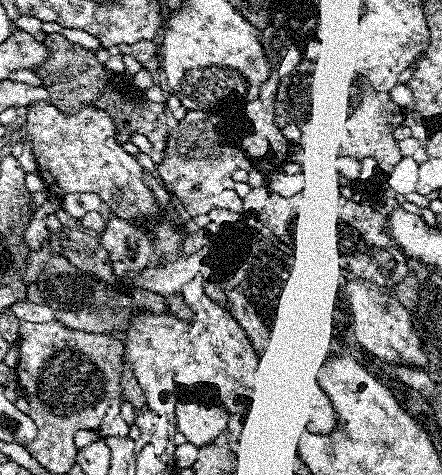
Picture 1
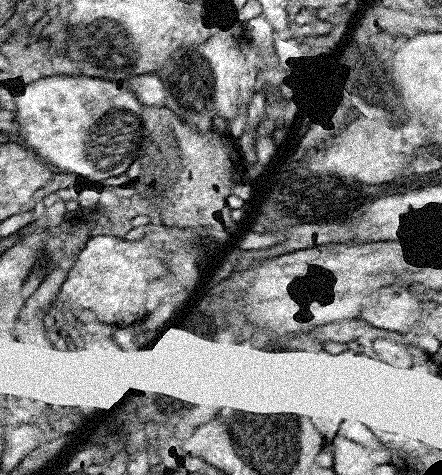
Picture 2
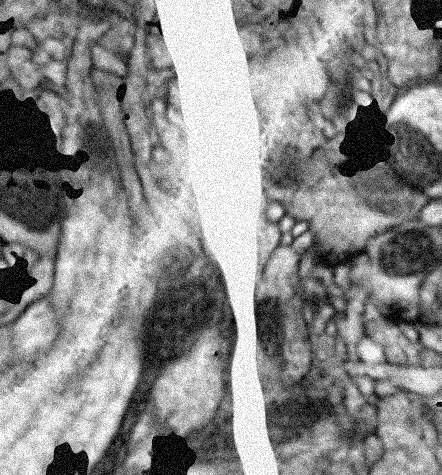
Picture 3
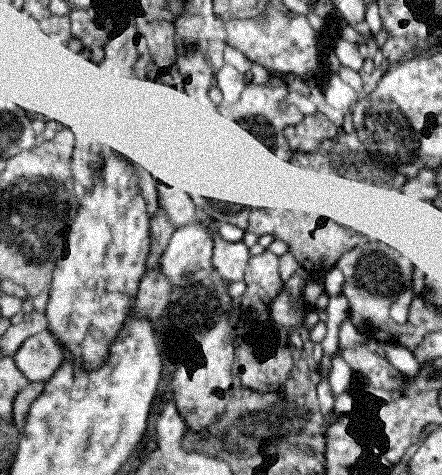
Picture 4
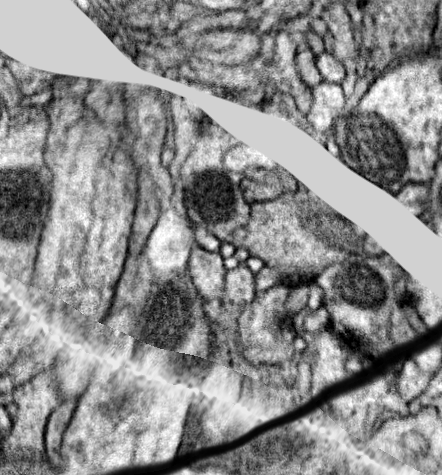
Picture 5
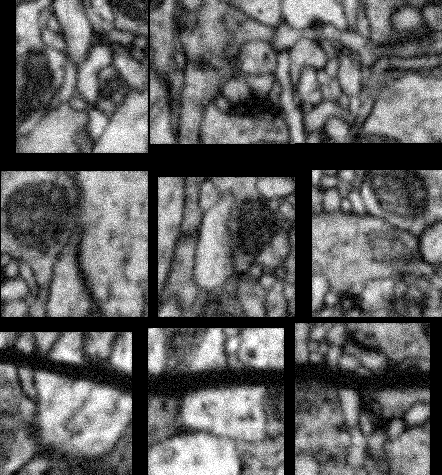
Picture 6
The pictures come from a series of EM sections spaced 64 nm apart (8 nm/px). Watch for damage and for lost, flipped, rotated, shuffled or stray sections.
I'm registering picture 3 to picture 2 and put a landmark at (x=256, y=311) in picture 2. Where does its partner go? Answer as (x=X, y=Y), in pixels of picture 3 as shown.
(x=92, y=214)

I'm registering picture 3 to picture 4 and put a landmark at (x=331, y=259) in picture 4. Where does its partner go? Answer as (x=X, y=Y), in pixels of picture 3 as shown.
(x=361, y=246)

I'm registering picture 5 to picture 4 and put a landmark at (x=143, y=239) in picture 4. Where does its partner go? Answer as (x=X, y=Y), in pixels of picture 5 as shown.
(x=121, y=239)

